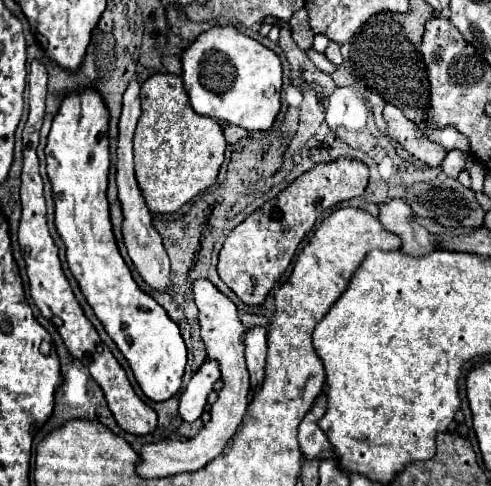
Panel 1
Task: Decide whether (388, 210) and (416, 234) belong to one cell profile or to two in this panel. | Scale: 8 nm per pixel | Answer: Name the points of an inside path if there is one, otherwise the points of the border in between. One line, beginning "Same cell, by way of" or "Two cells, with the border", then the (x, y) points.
Same cell, by way of (416, 228)

